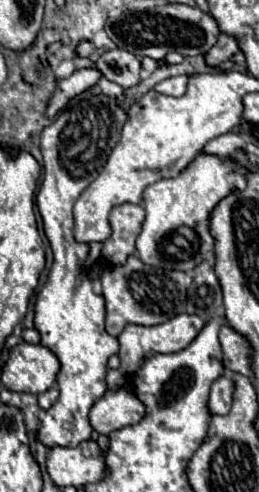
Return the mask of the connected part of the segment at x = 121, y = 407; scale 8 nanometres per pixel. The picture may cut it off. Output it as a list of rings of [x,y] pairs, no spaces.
[[[123,386],[107,392],[93,404],[89,422],[95,432],[109,436],[113,430],[137,424],[145,416],[145,406]]]

